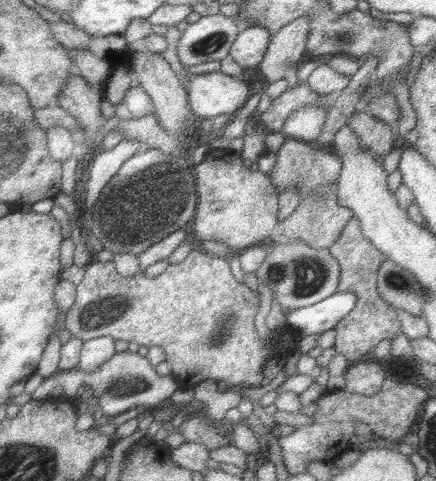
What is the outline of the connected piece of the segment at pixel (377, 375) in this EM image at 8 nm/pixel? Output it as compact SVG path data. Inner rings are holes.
M363 359L359 363L349 363L345 371L345 393L355 393L363 397L377 395L385 381L385 373L373 359Z

